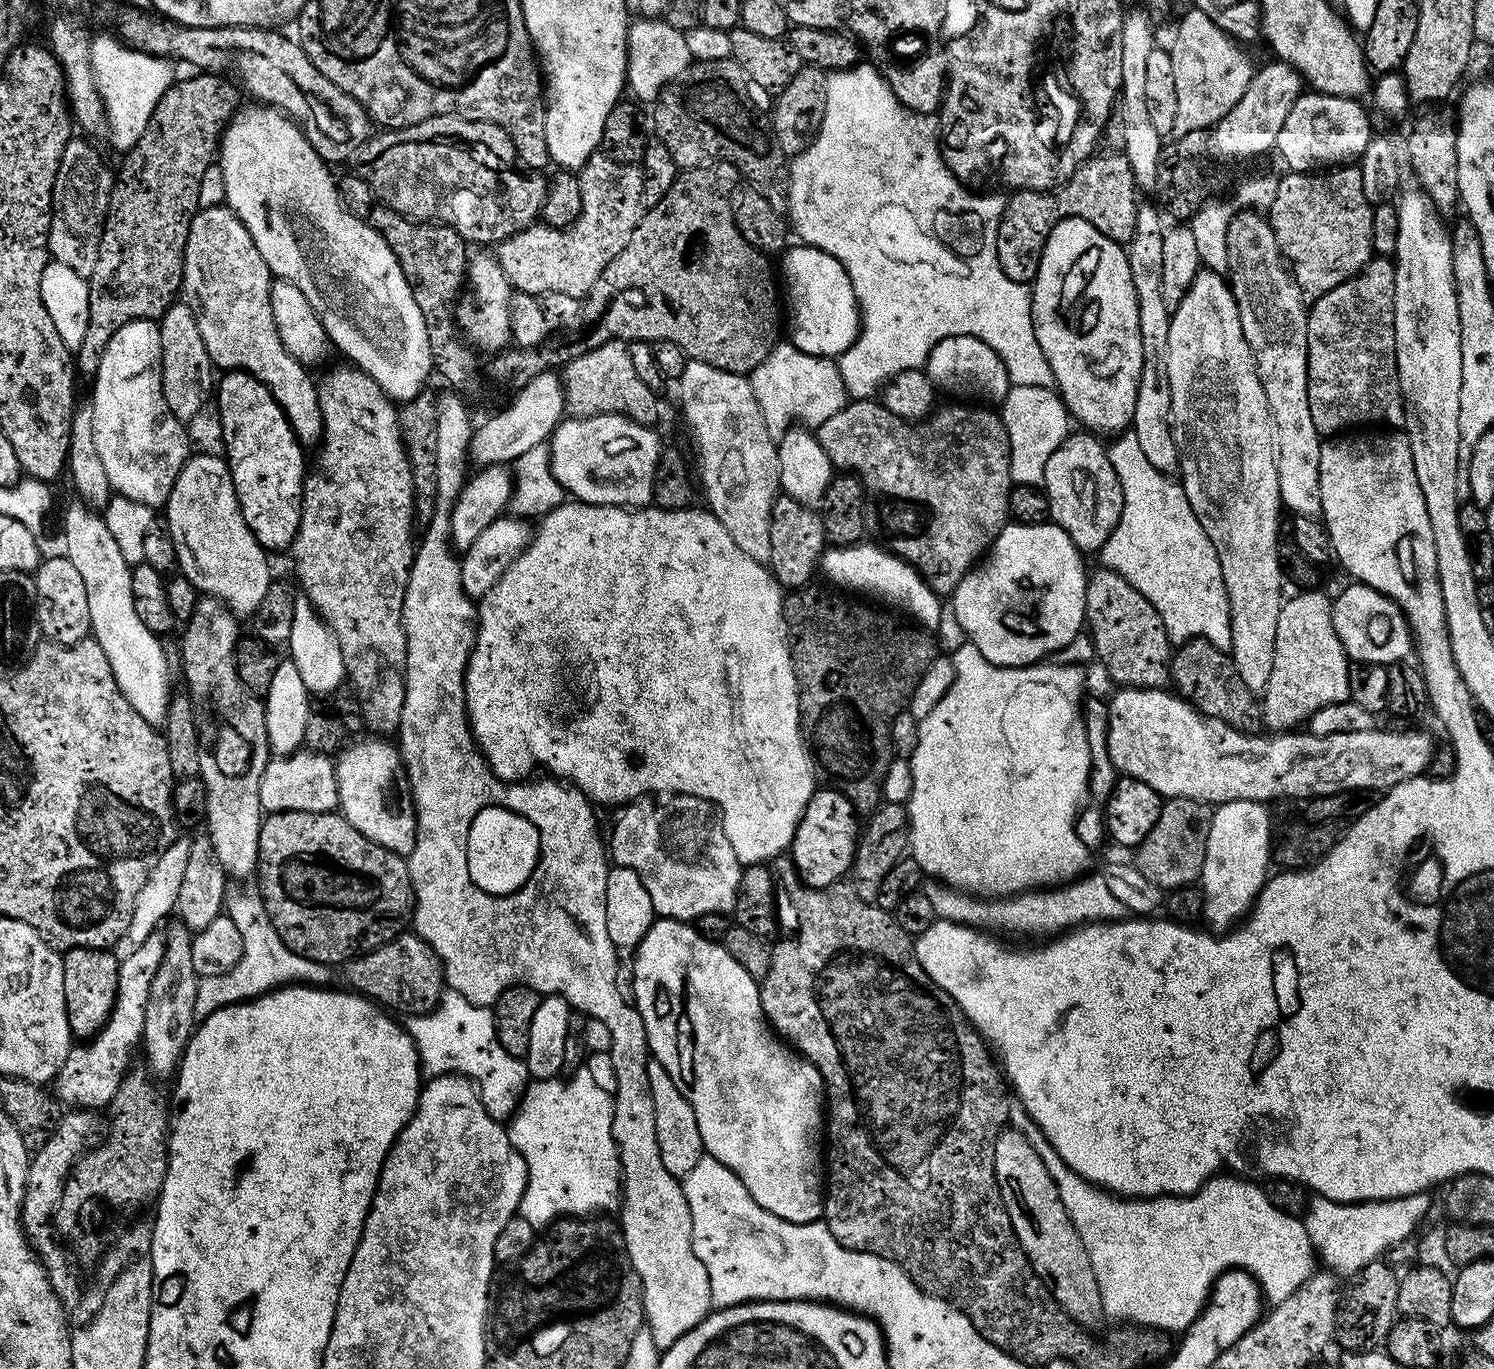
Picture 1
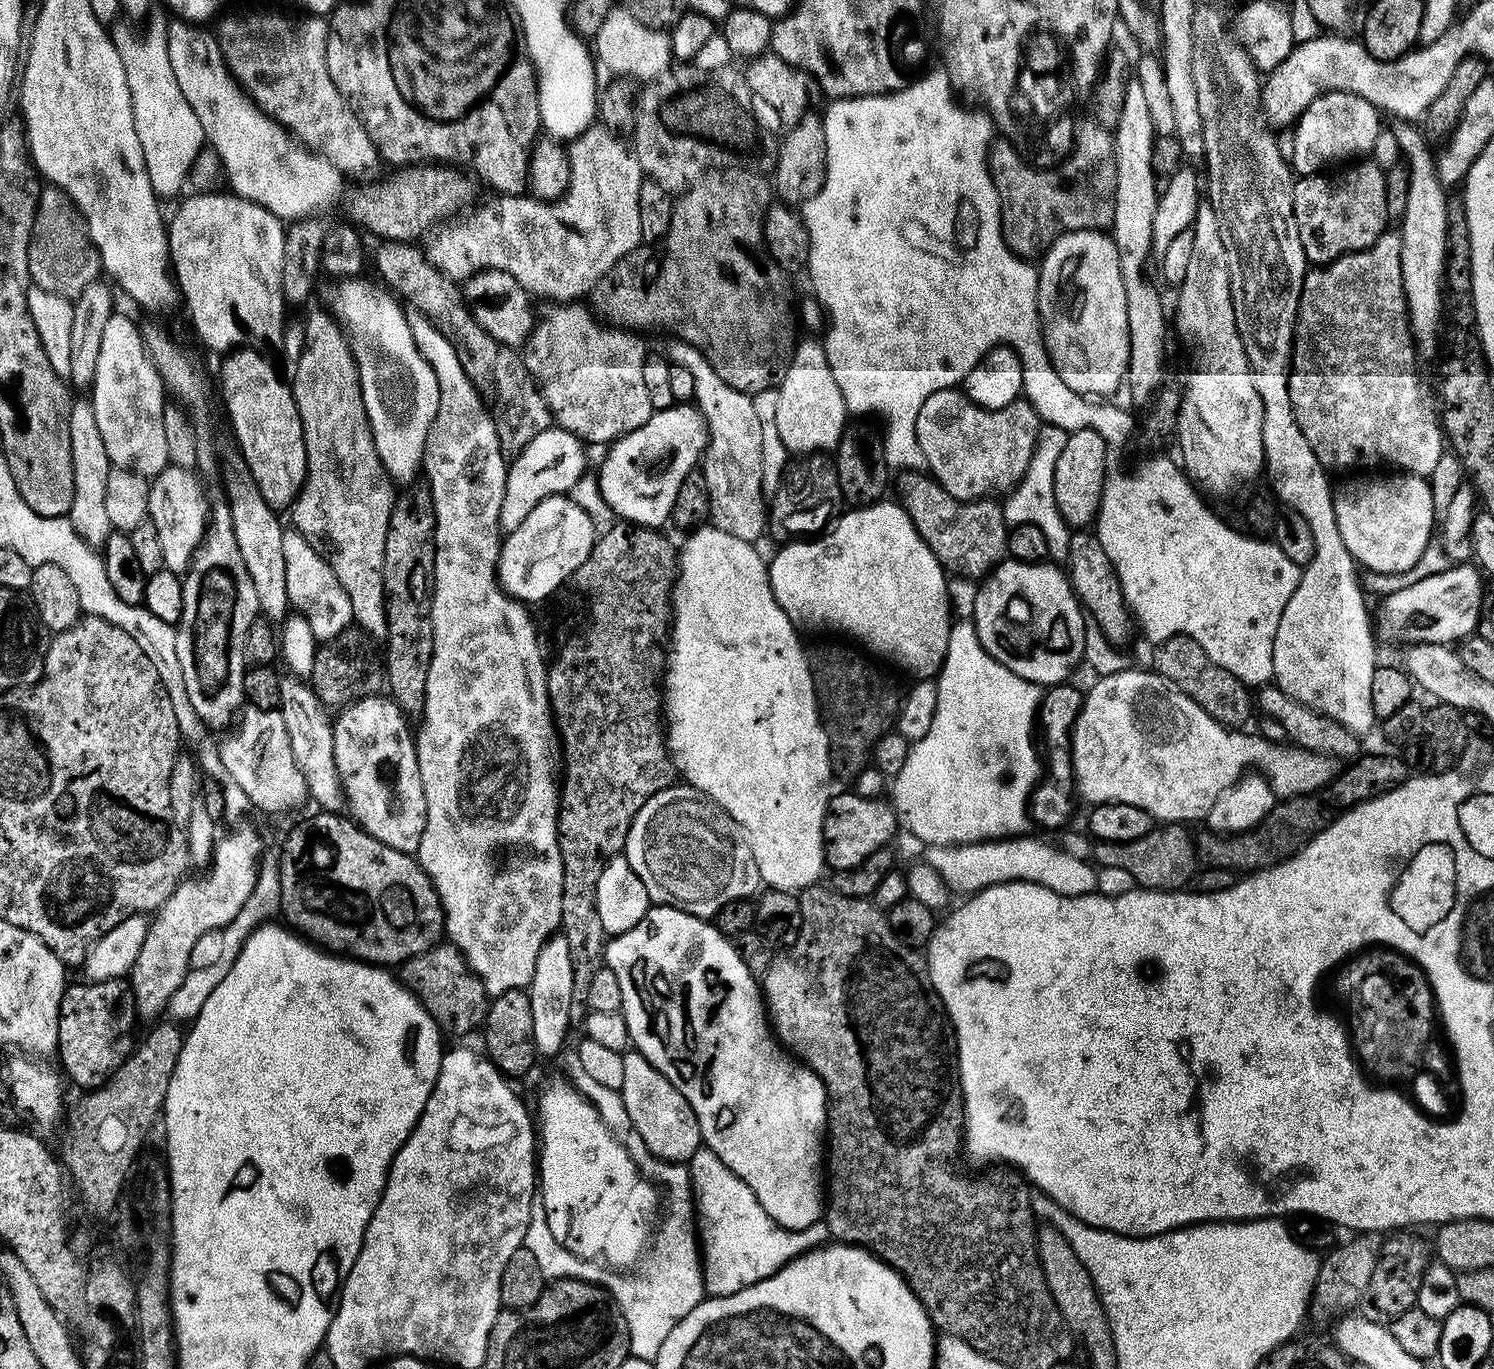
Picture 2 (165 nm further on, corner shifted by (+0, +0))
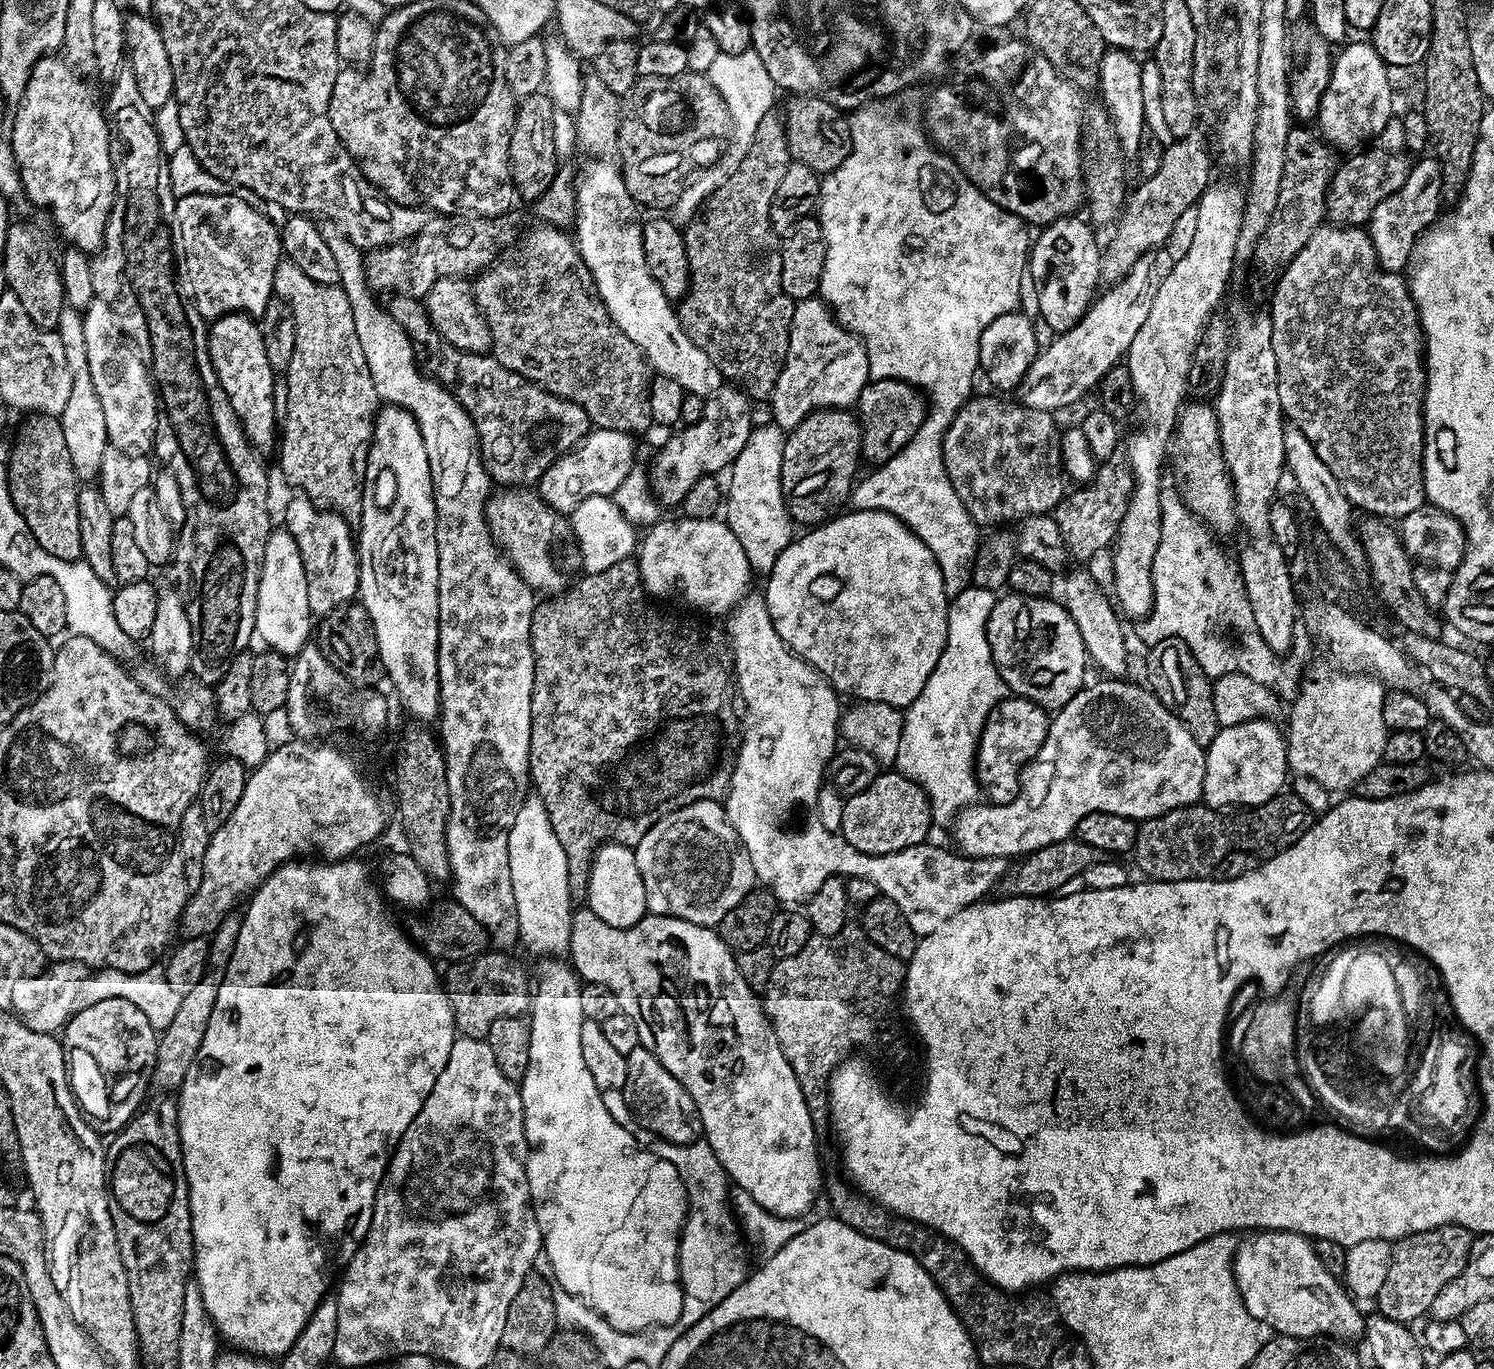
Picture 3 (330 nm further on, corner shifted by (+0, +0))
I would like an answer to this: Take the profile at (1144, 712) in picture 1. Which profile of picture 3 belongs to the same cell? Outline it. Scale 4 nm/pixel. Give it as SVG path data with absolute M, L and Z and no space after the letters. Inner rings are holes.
M1100 678L1097 684L1089 683L1051 717L1042 750L1038 750L1030 763L1023 765L1020 789L1014 802L980 802L965 808L956 817L955 847L963 855L1018 858L1042 846L1069 839L1086 814L1109 812L1139 822L1181 808L1183 804L1195 804L1203 797L1205 745L1194 742L1194 734L1186 730L1183 722L1151 688L1143 683L1127 684L1126 681L1124 678Z

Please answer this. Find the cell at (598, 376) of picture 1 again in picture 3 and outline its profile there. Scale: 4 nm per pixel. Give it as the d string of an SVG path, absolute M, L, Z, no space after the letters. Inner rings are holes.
M541 223L539 227L530 229L525 234L524 241L520 244L521 250L528 253L516 252L513 256L501 255L499 259L483 269L475 277L474 283L471 285L472 293L476 297L476 305L480 308L481 314L484 315L486 322L489 324L490 334L492 335L491 354L495 356L498 362L502 362L502 366L506 366L506 370L514 370L528 380L533 380L538 387L545 388L550 394L560 396L564 400L569 400L578 406L582 406L582 410L586 410L589 421L596 428L609 428L610 430L618 430L629 434L644 432L647 428L651 429L653 423L652 415L650 414L650 386L654 375L652 365L644 357L644 351L634 342L630 342L630 338L626 338L626 334L622 334L622 330L610 318L602 298L596 292L596 284L592 280L590 270L586 266L579 248L576 247L573 237L569 233L567 236L564 233L567 231L558 226Z

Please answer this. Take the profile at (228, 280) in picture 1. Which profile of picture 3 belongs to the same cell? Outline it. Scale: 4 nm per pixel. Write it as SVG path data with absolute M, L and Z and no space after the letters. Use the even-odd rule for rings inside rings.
M196 193L190 194L189 196L181 196L177 199L176 209L172 215L172 227L170 230L173 234L172 250L178 257L178 283L190 307L194 310L198 310L198 314L203 316L205 321L208 322L217 320L219 316L229 316L232 312L259 318L263 316L266 306L274 298L274 293L272 291L272 287L274 286L274 274L282 259L280 228L277 227L277 225L272 225L254 205L247 204L247 202L243 200L243 198L245 199L243 195L240 196L230 196L230 194L216 195L214 193Z

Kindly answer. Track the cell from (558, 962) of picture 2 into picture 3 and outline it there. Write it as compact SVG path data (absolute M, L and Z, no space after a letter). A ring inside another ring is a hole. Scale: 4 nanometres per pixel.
M535 794L521 803L514 818L514 826L508 835L508 857L510 882L514 882L514 898L518 906L519 943L537 952L540 958L567 953L574 901L566 870L566 850L562 850L562 842L558 842L550 826L546 806Z

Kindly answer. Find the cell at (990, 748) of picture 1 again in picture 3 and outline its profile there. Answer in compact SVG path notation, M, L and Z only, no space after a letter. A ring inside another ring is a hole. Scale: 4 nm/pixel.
M971 586L951 597L948 641L942 658L938 658L934 674L926 678L922 694L904 712L902 743L898 745L894 768L922 786L937 825L951 825L965 808L977 803L982 785L976 774L976 747L986 718L1009 695L992 660L988 641L988 619L997 599L996 592Z

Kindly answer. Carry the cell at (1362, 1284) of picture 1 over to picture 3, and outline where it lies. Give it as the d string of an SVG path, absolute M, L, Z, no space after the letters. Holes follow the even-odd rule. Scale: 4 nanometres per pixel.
M1457 1224L1438 1226L1430 1230L1412 1232L1409 1236L1392 1244L1390 1270L1386 1270L1386 1279L1382 1281L1382 1290L1374 1298L1375 1311L1399 1324L1411 1325L1419 1316L1427 1317L1432 1310L1434 1298L1442 1294L1442 1286L1466 1266L1472 1255L1474 1233L1469 1228Z

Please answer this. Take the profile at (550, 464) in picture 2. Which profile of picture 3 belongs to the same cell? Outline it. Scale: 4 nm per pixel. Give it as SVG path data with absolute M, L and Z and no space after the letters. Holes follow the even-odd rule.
M596 428L589 431L572 451L566 453L565 456L557 456L549 468L542 473L538 481L538 494L555 512L561 514L571 514L586 498L612 496L618 490L618 486L622 486L622 482L634 467L632 455L635 454L636 448L632 445L632 440L633 437L629 433L609 428Z

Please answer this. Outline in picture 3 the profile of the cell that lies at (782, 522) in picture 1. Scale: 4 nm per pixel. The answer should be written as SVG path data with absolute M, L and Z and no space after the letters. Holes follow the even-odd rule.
M825 408L819 412L812 412L805 420L798 422L796 428L791 429L784 437L784 449L782 450L782 494L784 495L784 505L788 511L788 515L792 517L797 525L808 524L804 526L819 526L832 519L836 508L840 503L847 501L852 495L852 489L857 483L858 475L856 476L856 463L861 463L862 457L860 454L860 422L857 413L852 410L842 408Z

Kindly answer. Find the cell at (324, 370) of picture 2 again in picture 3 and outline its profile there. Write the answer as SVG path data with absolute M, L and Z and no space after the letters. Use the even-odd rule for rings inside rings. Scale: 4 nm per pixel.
M287 258L281 259L276 268L272 291L277 297L286 298L296 323L294 358L286 373L288 401L282 404L282 435L278 440L280 472L296 487L297 493L307 496L319 508L337 512L349 522L359 521L378 397L374 378L370 378L370 366L366 366L366 354L362 354L362 342L358 342L350 298L346 298L344 289L335 284L314 282L314 278L302 274L302 270Z

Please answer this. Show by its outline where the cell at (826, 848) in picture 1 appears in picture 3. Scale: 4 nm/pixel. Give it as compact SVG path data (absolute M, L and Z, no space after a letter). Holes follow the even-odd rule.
M884 770L877 780L866 786L866 790L845 799L839 833L850 846L854 846L854 850L877 856L925 843L931 828L934 828L932 807L922 786L901 772Z

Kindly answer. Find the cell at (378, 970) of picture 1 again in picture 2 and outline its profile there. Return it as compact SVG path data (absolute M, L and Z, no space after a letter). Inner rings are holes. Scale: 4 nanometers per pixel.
M441 942L430 950L410 958L399 969L399 979L404 987L424 1003L430 1015L436 1019L441 1033L452 1036L468 1036L472 1028L479 1029L488 1012L490 997L482 982L472 972L472 967L464 960L455 944Z

